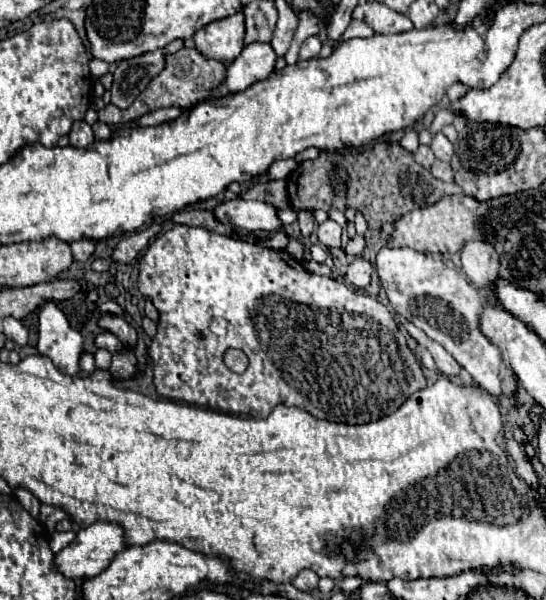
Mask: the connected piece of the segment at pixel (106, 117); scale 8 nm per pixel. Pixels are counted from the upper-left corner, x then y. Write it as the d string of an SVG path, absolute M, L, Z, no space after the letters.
M181 49L173 55L167 55L165 61L167 61L165 71L161 71L161 75L157 75L157 79L153 79L153 83L149 83L149 87L135 99L135 105L127 107L125 111L115 105L107 105L103 111L99 111L99 121L107 123L107 125L125 125L125 123L137 121L145 113L161 109L161 107L189 107L191 109L197 103L207 101L211 97L211 89L217 83L221 83L221 79L225 77L225 67L227 67L221 61L205 59L203 55L199 55L197 49Z

